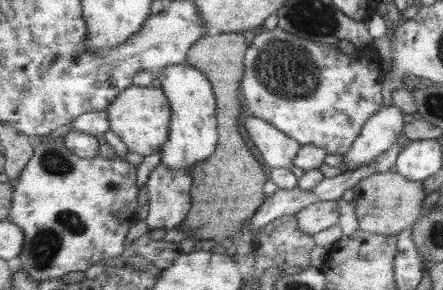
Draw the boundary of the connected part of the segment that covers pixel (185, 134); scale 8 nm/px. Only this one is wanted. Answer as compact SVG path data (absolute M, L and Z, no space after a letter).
M188 62L166 66L157 74L172 107L171 131L169 140L162 149L160 161L170 168L193 168L196 162L212 156L219 144L218 107L214 99L214 86L202 70Z

